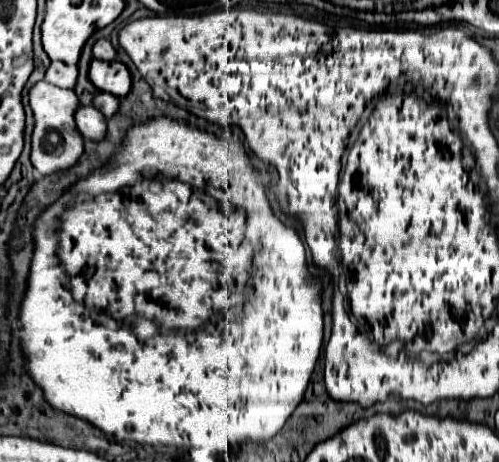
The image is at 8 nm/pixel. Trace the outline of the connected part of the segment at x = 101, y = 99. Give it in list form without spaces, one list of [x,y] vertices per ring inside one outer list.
[[[97,93],[95,95],[95,101],[93,101],[93,105],[109,119],[109,117],[113,117],[115,113],[117,113],[117,107],[119,107],[119,99],[115,97],[115,95],[111,95],[111,93]]]

